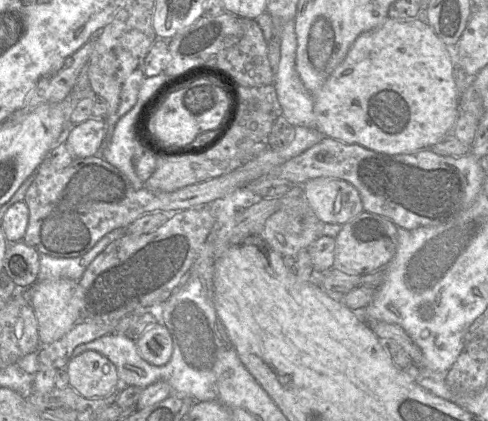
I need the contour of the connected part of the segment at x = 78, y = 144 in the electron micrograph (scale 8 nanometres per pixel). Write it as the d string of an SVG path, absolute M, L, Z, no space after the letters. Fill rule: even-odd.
M89 118L72 127L66 141L74 158L97 155L105 144L104 118Z

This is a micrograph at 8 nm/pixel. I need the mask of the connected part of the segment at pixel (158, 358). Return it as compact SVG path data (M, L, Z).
M163 323L145 330L135 342L140 356L151 365L164 366L172 356L172 337Z

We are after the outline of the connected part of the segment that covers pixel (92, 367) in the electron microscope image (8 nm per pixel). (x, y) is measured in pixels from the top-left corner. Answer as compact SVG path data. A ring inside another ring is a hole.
M85 351L69 361L69 386L85 398L103 398L120 387L116 366L97 351Z

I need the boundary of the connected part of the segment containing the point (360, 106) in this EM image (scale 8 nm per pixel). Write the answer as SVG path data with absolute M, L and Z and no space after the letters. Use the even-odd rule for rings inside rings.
M388 17L379 27L361 33L350 47L344 60L333 70L321 88L313 93L313 107L317 128L324 136L347 144L359 144L368 149L388 154L407 154L421 149L429 149L444 135L452 131L460 115L460 98L453 75L453 62L450 48L437 36L429 23L423 18L394 19Z

